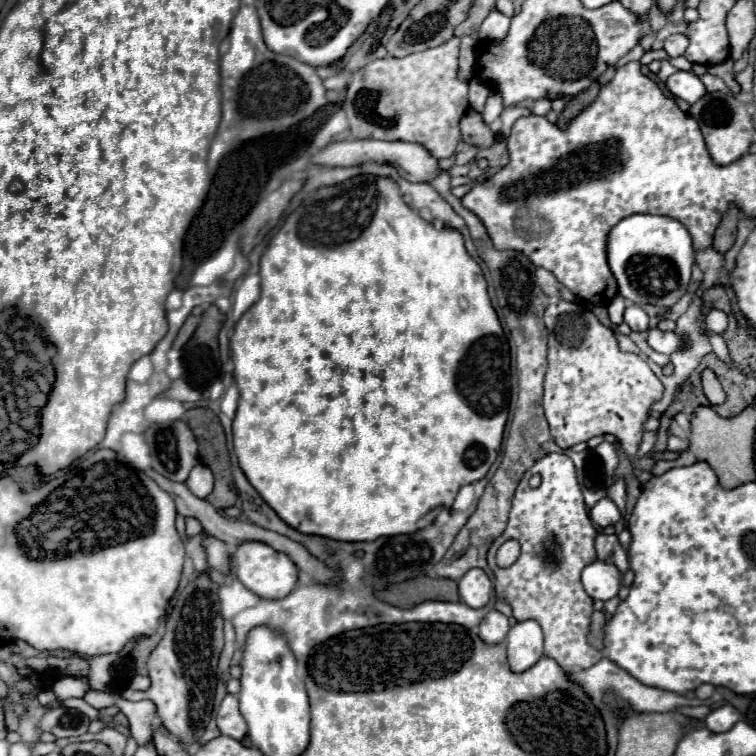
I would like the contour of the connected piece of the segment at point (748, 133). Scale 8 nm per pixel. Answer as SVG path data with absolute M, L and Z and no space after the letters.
M714 91L704 95L696 105L690 107L690 115L696 117L696 121L700 123L700 131L706 139L706 147L716 165L730 165L748 153L754 139L754 123L750 113L746 111L746 105L734 99L732 93Z

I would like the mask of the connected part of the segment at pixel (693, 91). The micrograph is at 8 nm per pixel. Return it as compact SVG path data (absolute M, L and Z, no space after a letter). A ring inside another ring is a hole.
M676 71L674 75L668 77L666 87L674 97L680 97L690 105L696 103L706 93L706 87L692 71Z

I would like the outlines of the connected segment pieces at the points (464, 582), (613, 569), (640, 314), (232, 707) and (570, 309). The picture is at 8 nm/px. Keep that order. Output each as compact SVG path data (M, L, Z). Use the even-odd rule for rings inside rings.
M470 569L460 581L460 597L466 605L480 609L486 607L492 593L492 581L482 569Z
M596 559L594 563L586 565L582 571L582 585L584 591L592 599L608 601L618 595L620 589L620 571L616 565Z
M628 305L626 307L626 311L624 311L624 323L632 331L648 331L648 315L638 305Z
M236 695L224 697L220 711L218 711L218 729L222 735L228 735L238 741L246 735L246 723L238 711L238 697Z
M564 299L550 303L544 313L544 323L548 329L548 371L544 381L544 415L550 425L550 433L558 447L570 449L580 441L588 441L596 435L616 435L622 449L628 455L636 455L642 441L642 423L648 417L648 411L654 401L662 397L662 383L650 371L648 363L638 355L624 353L618 349L612 329L604 327L598 317L578 305Z

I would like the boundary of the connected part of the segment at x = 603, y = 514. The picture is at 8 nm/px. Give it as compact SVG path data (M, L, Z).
M602 497L590 509L590 519L600 527L608 527L608 525L614 525L620 519L620 511L618 511L618 507L614 505L614 501L610 497Z

